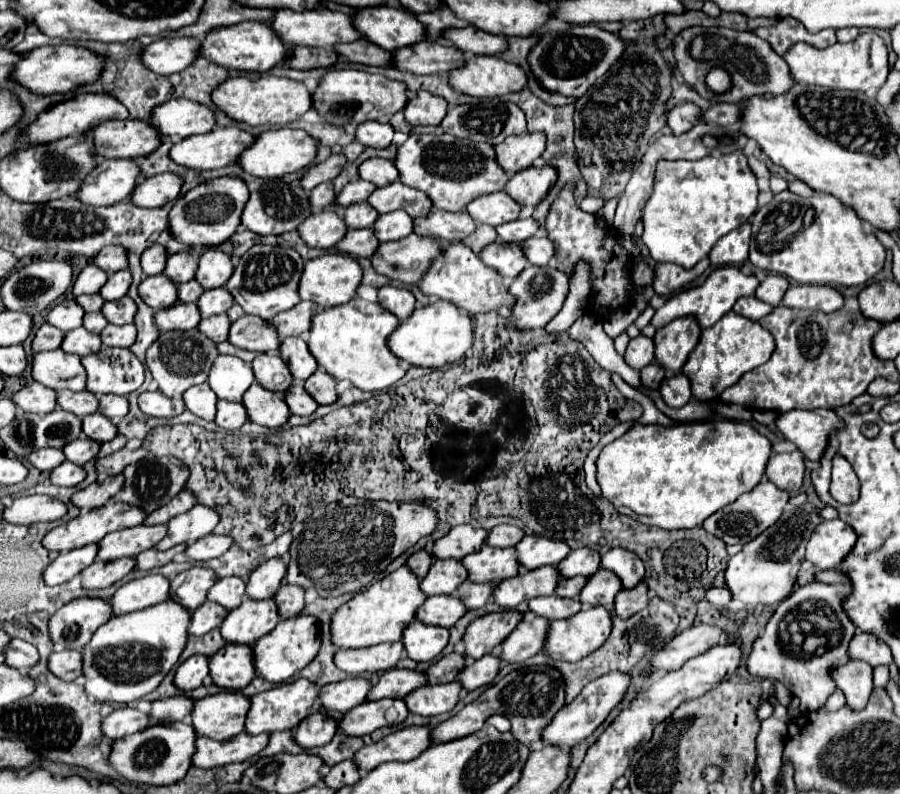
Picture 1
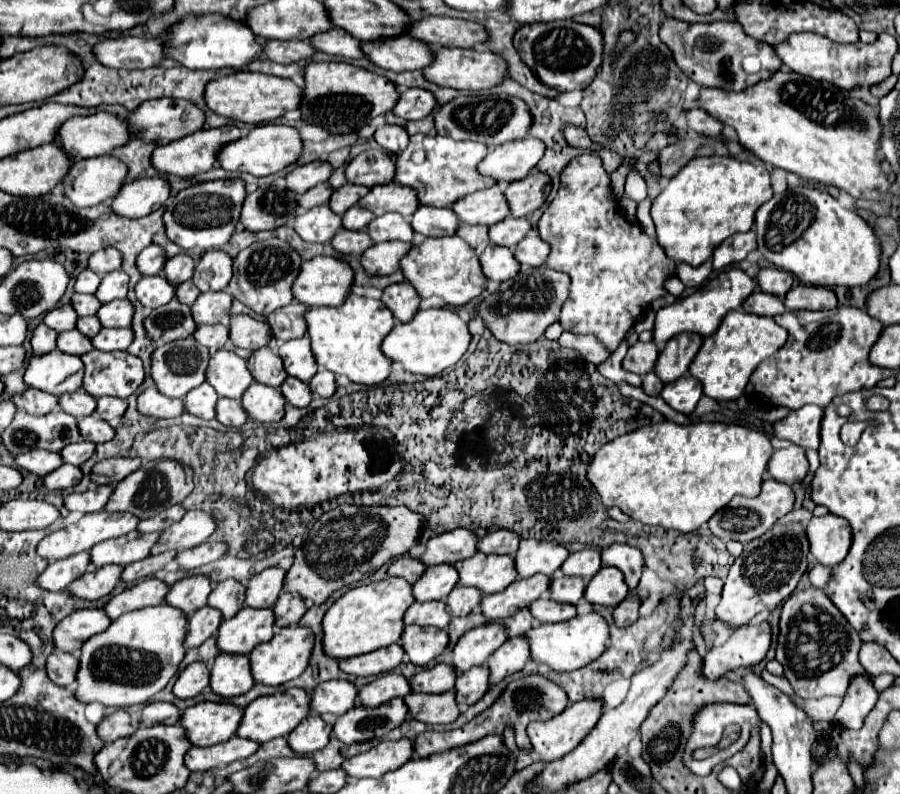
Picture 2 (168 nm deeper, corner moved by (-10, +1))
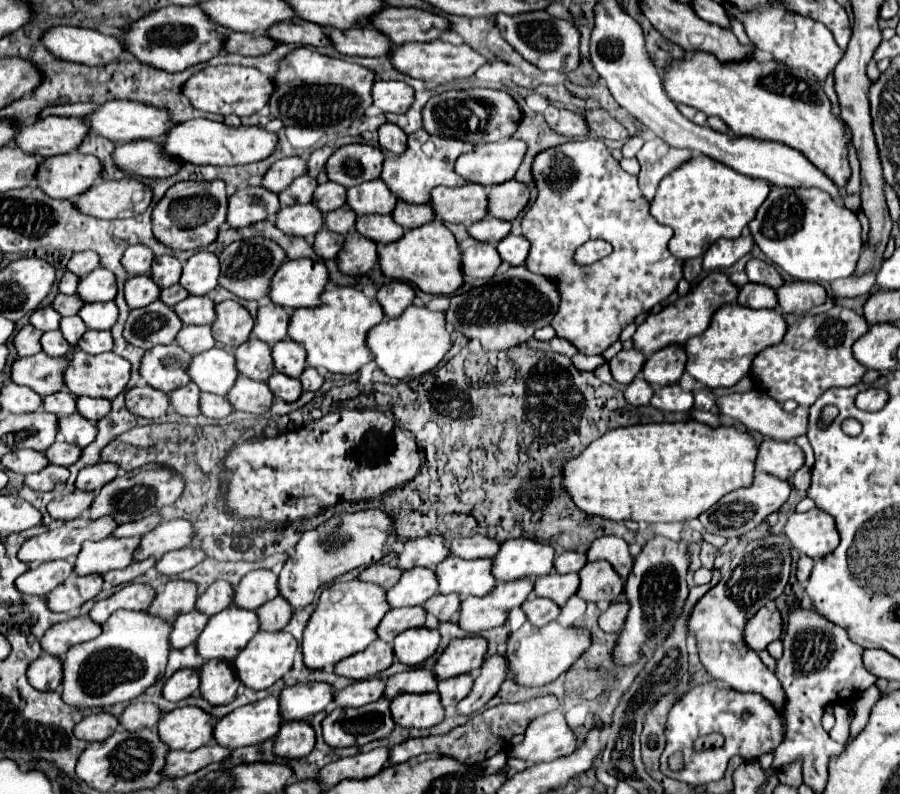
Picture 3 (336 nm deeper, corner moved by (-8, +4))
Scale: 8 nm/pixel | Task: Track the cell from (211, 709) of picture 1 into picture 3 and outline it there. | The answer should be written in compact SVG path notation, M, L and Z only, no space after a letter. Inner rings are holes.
M198 706L176 708L162 716L158 734L172 750L196 750L214 740L214 718Z

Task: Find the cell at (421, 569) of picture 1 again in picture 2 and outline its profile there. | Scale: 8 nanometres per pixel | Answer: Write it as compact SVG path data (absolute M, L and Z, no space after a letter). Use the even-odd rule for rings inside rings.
M400 557L396 561L392 561L392 565L388 567L388 575L392 577L402 577L408 583L416 583L416 579L420 579L420 575L426 571L426 565L420 563L418 559L410 559L410 557Z

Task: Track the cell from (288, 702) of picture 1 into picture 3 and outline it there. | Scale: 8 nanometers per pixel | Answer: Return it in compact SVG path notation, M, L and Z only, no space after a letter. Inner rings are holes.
M272 696L258 700L250 706L236 708L214 726L214 740L224 748L254 746L268 738L274 738L280 730L282 716L278 700Z

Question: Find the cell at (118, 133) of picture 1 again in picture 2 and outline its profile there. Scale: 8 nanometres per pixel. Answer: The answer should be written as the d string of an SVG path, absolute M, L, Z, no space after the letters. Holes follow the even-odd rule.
M110 113L70 117L56 135L56 143L72 157L96 157L128 141L128 125Z

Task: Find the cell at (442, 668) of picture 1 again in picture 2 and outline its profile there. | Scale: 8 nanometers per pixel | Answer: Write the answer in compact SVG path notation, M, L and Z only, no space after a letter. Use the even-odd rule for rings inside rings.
M438 663L414 675L410 679L410 687L414 693L444 693L454 689L454 681L456 681L456 671L452 669L452 665Z

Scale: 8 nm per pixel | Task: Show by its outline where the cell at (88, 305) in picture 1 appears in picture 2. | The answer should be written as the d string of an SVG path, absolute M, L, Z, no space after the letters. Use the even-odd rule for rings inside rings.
M74 293L70 299L70 305L78 313L78 317L96 315L96 311L100 309L100 301L94 295L82 295L82 293Z

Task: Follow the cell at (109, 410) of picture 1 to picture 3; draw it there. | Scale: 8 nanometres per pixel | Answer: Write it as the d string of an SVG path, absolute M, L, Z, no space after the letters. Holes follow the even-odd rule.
M86 396L78 398L78 412L80 412L84 418L92 420L92 422L98 422L100 418L108 416L110 410L112 410L112 402L110 402L110 400L86 398Z

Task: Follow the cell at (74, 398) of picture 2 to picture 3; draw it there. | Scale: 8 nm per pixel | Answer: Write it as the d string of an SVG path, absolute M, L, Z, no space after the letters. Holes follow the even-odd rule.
M68 390L50 394L44 398L44 408L46 412L54 412L56 416L70 416L76 412L76 396Z

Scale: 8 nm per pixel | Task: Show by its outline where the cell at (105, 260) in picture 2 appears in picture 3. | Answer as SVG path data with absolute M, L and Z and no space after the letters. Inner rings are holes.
M78 252L68 262L68 270L74 272L74 274L78 274L80 278L84 278L86 274L90 274L98 266L100 266L100 256L96 252Z

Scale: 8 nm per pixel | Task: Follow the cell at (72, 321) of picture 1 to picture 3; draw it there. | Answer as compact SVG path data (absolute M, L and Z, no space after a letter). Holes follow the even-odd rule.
M38 308L32 316L30 316L30 322L34 328L42 330L42 332L48 332L48 330L58 330L60 328L60 320L62 316L52 308Z

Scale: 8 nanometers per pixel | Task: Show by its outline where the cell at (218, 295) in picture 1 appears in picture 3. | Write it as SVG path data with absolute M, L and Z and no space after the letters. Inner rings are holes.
M188 296L174 310L184 324L212 324L216 318L216 302L210 296Z

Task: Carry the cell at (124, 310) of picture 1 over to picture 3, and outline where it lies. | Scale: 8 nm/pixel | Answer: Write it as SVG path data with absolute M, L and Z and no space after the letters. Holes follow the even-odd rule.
M116 302L86 304L82 308L82 312L78 312L78 316L92 330L110 330L118 320L118 306L116 306Z

